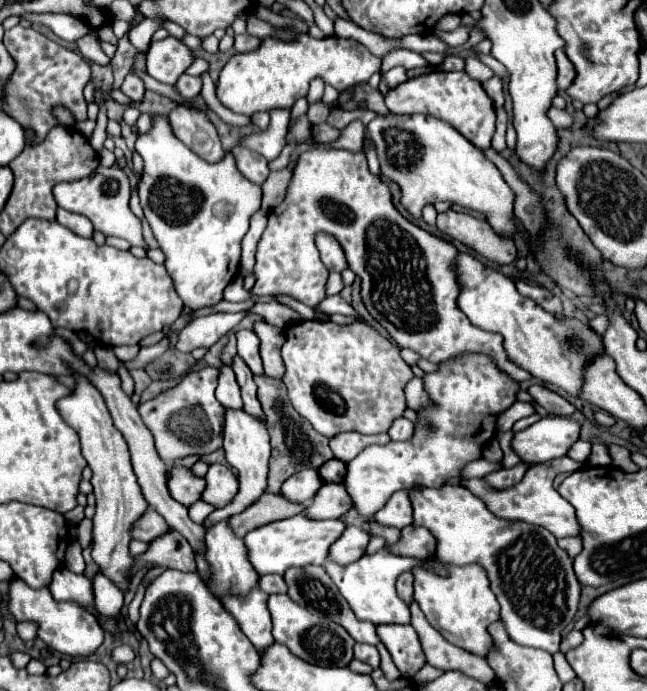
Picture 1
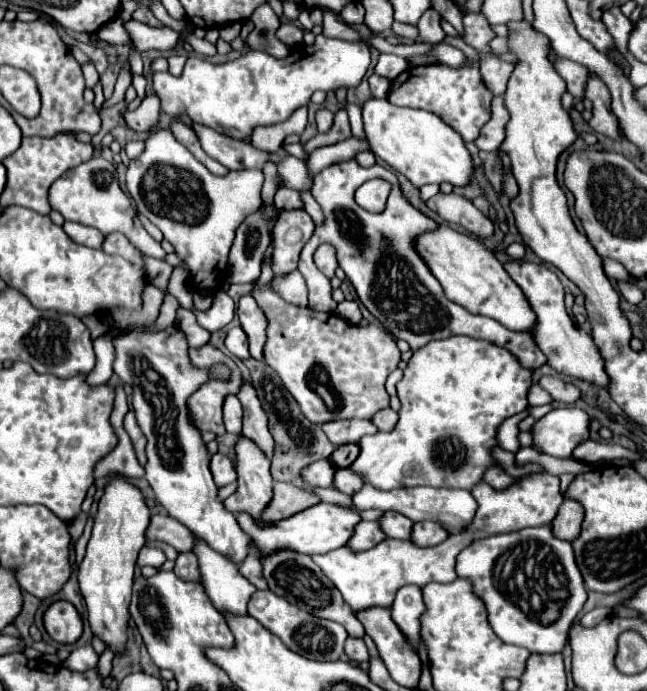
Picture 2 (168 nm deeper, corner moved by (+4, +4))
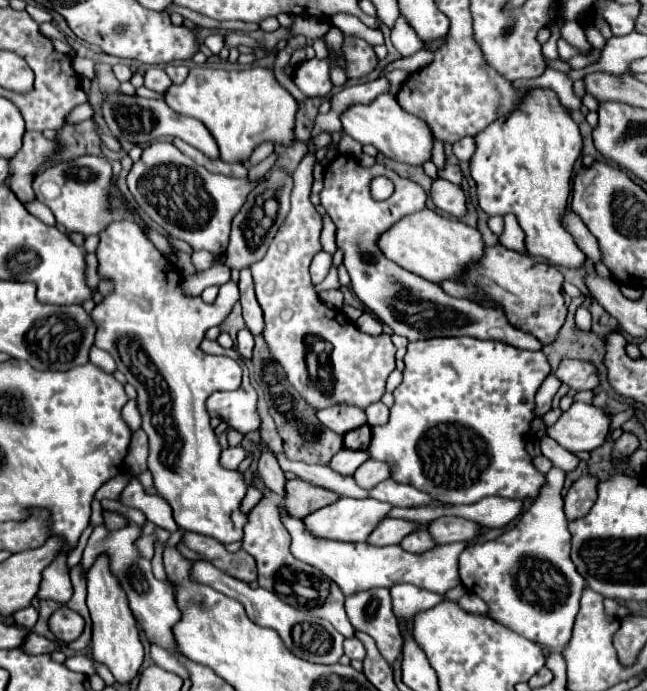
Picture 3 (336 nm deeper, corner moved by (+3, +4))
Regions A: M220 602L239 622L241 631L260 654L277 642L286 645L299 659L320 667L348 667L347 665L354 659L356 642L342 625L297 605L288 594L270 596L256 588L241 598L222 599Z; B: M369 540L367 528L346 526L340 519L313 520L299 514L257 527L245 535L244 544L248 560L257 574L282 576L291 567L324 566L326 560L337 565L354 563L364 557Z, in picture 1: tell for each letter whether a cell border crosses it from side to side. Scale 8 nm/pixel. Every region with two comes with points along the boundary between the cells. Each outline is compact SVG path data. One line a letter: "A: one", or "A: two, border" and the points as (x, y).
A: two, border (270, 596), (267, 600), (267, 609), (271, 617), (271, 633), (275, 641)
B: two, border (346, 526), (342, 533), (328, 547), (327, 559)

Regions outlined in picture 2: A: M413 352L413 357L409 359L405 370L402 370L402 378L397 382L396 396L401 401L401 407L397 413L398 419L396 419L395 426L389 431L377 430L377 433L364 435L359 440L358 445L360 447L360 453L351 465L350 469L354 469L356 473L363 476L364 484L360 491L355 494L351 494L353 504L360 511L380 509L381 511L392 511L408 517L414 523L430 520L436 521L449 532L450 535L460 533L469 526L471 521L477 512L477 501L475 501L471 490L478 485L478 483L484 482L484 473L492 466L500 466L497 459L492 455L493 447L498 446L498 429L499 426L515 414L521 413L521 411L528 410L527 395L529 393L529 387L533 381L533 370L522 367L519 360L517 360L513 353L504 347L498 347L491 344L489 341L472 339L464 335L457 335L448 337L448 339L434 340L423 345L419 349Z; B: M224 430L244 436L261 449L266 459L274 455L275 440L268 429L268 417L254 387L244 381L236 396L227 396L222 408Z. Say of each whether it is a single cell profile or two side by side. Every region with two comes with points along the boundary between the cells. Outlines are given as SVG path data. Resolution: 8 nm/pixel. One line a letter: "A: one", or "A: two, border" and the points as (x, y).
A: two, border (364, 484), (373, 484), (382, 489), (428, 485), (433, 487), (459, 488), (469, 492)
B: two, border (236, 395), (242, 410), (242, 435)

